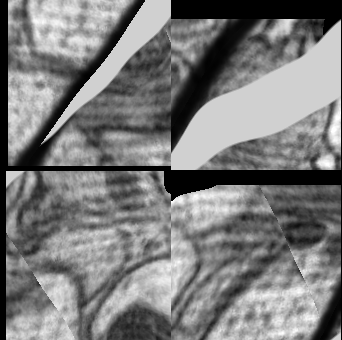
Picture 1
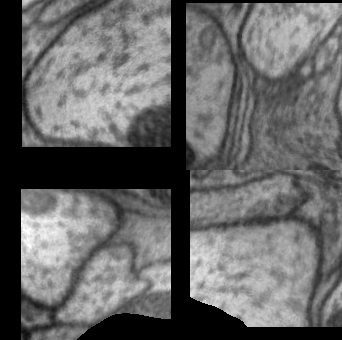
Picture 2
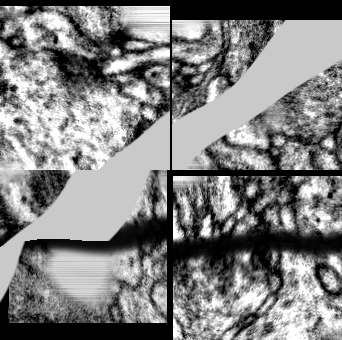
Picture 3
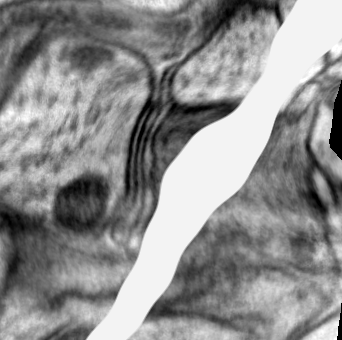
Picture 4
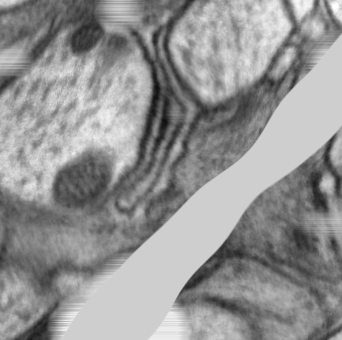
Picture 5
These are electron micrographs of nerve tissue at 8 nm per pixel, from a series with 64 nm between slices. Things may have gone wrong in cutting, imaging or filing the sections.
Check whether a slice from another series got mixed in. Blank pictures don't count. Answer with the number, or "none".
3

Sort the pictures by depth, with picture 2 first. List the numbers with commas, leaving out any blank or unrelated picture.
2, 4, 5, 1

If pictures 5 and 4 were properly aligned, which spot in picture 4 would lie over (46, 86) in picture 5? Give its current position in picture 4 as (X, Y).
(48, 103)

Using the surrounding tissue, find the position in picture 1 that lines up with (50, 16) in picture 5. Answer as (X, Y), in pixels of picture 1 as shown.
(270, 235)

